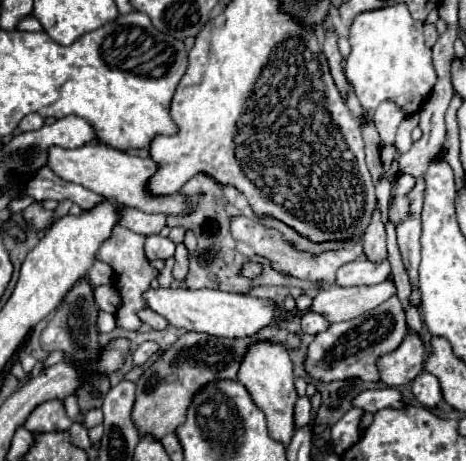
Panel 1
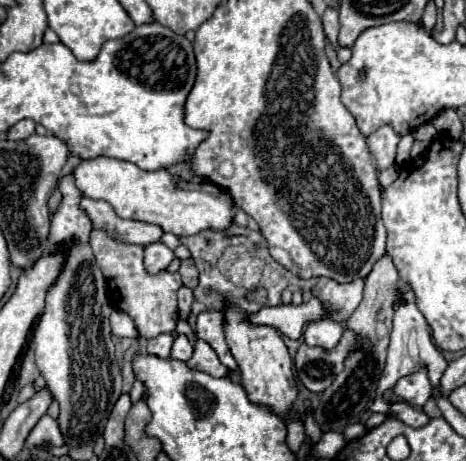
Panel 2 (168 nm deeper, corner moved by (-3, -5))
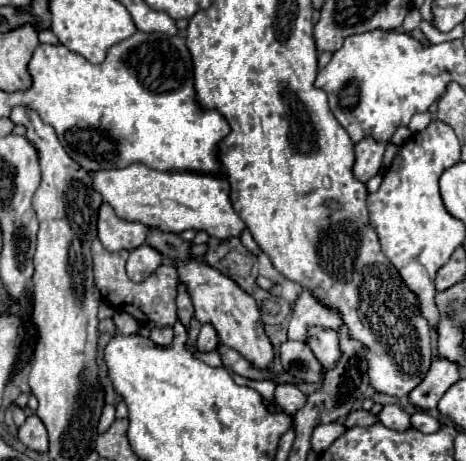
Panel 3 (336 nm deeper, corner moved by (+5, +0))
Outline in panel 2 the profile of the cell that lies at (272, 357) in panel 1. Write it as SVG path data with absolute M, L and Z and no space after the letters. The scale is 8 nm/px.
M226 307L226 341L228 347L238 363L238 373L242 377L242 387L246 389L250 401L254 405L262 405L276 413L278 417L286 419L292 411L292 403L298 397L296 391L296 377L294 377L294 363L290 353L280 339L280 333L272 327L252 327L248 323L246 313L236 311L234 307Z

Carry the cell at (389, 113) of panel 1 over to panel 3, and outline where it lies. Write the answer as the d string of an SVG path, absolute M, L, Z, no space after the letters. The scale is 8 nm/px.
M364 138L356 144L356 162L354 162L354 176L360 182L368 182L372 176L378 174L382 156L384 156L384 142L376 142L374 138Z

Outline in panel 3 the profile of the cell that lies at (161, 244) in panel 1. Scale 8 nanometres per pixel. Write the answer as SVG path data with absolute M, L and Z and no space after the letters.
M148 244L138 246L136 250L130 252L128 262L126 262L126 274L132 282L142 282L146 280L158 266L162 264L162 254L152 250Z

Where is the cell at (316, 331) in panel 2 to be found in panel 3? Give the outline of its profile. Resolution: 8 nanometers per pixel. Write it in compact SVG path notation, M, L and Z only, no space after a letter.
M312 330L308 338L308 346L312 348L316 360L322 366L322 376L336 366L340 360L340 346L338 346L338 334L334 330Z

